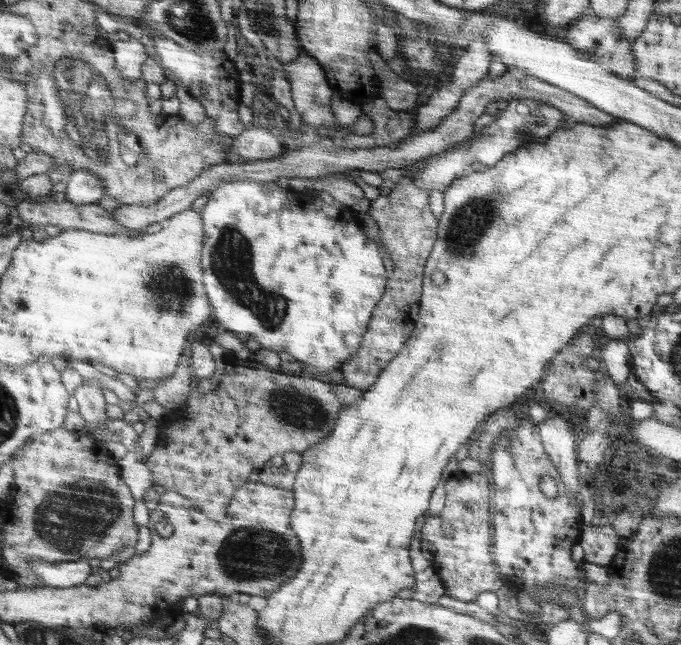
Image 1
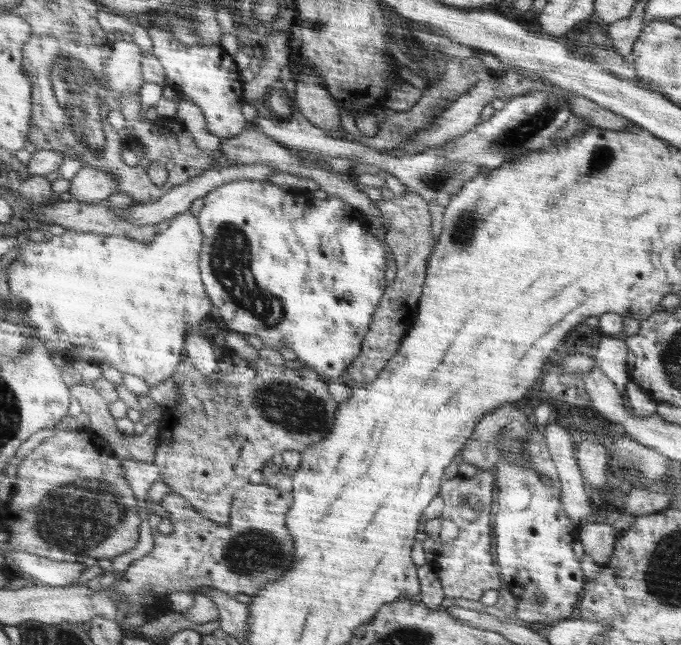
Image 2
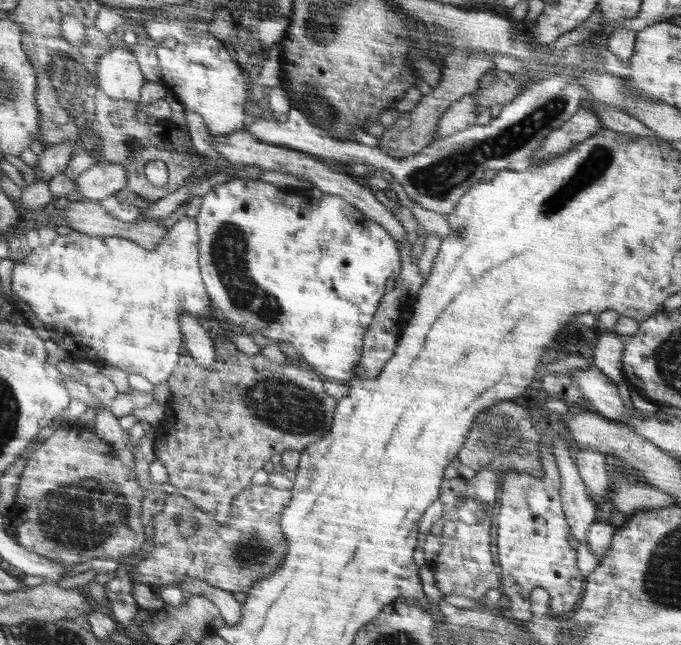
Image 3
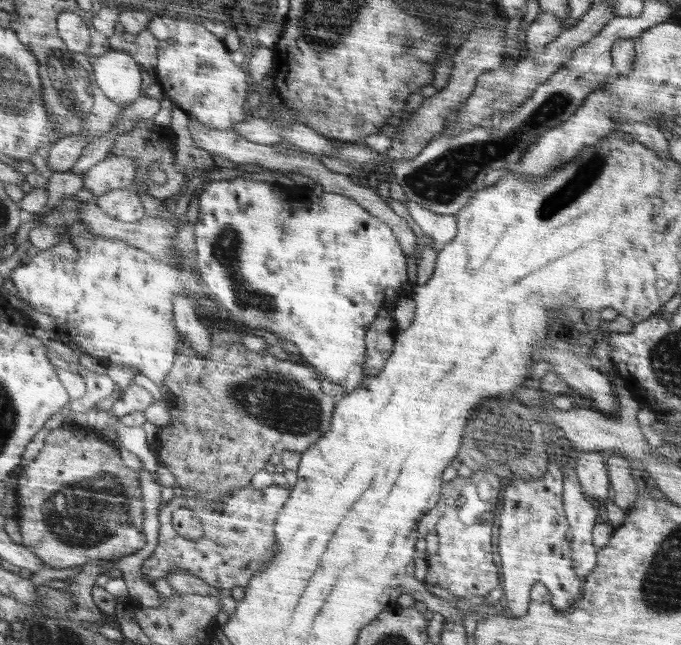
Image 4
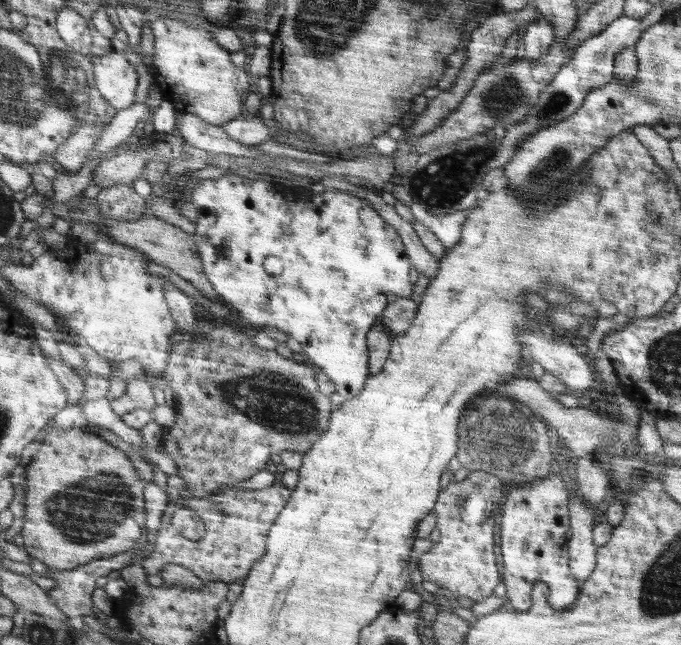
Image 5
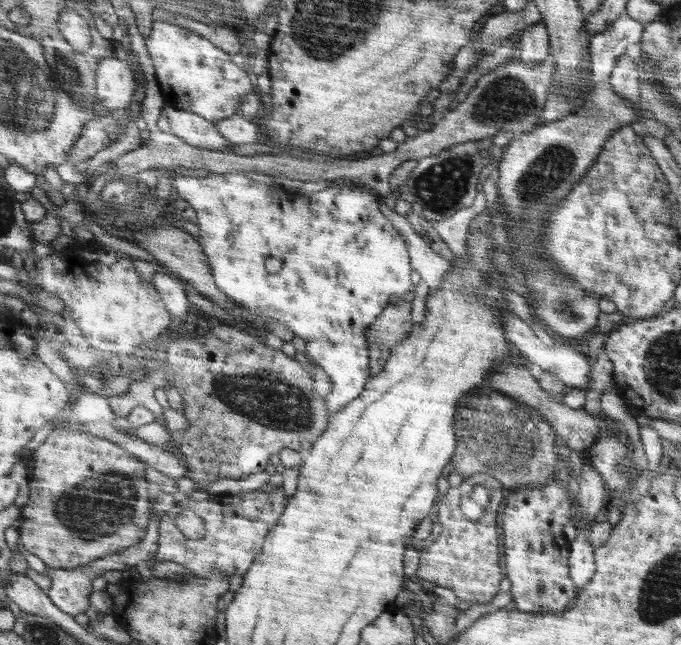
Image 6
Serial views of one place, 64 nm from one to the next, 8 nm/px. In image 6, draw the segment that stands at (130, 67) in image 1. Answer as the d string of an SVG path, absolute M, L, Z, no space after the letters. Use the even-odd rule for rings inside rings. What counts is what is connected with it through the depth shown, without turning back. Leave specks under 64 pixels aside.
M115 55L104 60L99 77L98 105L106 110L128 109L138 84L129 64Z

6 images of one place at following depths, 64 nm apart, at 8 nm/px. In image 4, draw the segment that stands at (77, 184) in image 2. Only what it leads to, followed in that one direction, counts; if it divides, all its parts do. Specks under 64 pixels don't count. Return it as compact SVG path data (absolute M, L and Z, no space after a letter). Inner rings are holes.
M110 156L86 173L85 196L97 200L111 190L129 188L136 176L136 163L128 157Z

